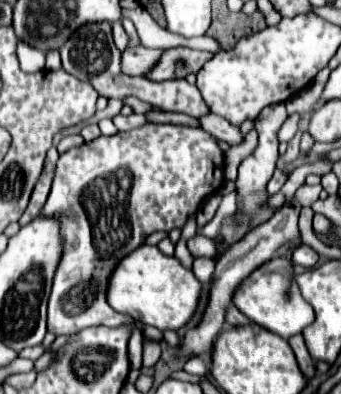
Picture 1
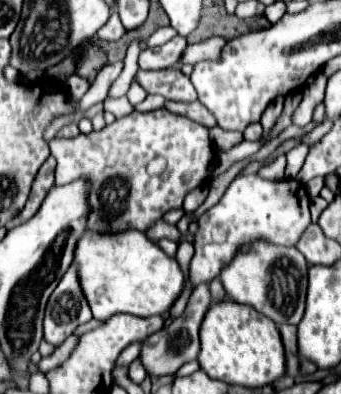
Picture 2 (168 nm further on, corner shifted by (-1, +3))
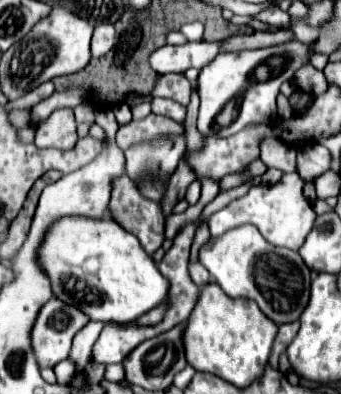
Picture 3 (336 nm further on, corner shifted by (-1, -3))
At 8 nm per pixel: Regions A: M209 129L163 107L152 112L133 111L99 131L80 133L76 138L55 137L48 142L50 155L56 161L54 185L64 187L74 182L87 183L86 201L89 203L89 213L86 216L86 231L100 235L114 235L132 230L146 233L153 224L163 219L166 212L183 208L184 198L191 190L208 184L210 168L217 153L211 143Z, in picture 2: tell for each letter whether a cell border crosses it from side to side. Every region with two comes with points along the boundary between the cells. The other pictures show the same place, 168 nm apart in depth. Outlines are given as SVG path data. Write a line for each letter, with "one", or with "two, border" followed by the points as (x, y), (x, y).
A: one

